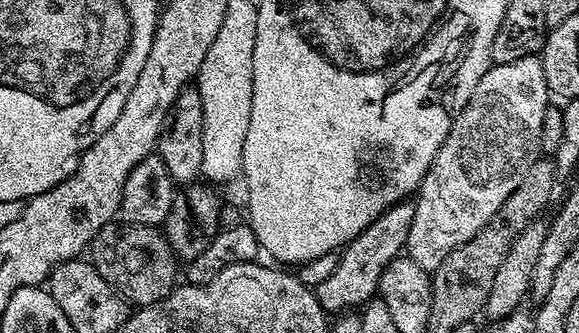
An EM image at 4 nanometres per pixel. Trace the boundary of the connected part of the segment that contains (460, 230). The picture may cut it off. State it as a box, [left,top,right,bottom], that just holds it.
[406,57,549,272]

